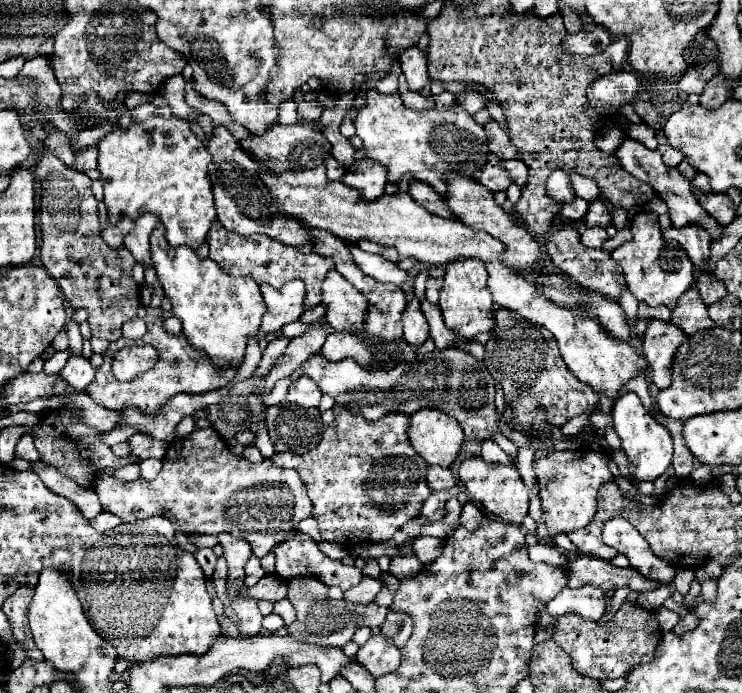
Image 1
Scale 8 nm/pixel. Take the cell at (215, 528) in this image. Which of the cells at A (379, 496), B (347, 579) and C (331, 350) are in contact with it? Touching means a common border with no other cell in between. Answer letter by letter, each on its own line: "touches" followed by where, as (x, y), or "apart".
A: touches (299, 479)
B: touches (284, 541)
C: apart

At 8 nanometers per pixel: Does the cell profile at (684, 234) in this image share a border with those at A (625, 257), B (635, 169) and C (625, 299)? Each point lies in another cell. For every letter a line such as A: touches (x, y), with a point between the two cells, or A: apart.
A: touches (688, 258)
B: touches (694, 224)
C: apart

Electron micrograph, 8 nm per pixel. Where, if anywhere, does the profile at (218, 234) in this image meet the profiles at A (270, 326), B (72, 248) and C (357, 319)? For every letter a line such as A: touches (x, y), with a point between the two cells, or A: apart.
A: touches (287, 282)
B: apart
C: touches (322, 284)

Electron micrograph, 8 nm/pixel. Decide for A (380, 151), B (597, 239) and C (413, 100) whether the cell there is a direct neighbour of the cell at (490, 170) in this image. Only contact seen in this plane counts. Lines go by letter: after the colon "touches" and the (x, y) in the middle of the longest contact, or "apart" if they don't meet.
A: touches (483, 166)
B: apart
C: apart

